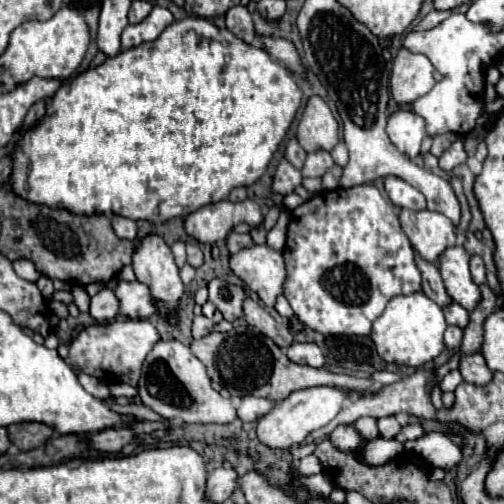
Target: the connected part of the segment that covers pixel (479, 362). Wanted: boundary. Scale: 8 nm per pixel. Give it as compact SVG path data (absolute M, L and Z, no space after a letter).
M481 352L463 354L459 360L459 372L463 374L465 382L471 382L471 384L487 384L491 380L491 374L493 374L487 368Z

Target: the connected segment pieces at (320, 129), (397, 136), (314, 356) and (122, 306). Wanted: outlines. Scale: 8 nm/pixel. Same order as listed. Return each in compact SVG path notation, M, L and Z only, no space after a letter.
M311 96L297 124L297 140L307 152L331 150L337 144L339 124L333 118L329 106L319 98Z
M397 110L389 116L387 124L387 136L391 144L409 156L411 160L419 156L421 152L421 142L425 138L425 120L417 116L411 110Z
M309 342L291 344L287 348L287 356L297 364L309 364L313 368L323 368L323 364L325 364L325 356L323 356L321 348L317 344L309 344Z
M119 282L115 288L115 296L119 300L119 314L127 318L149 318L157 312L155 304L151 302L149 288L139 282Z

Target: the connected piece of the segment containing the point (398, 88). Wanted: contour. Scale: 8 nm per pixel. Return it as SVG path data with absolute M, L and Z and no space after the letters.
M401 48L393 58L391 96L397 104L411 104L433 88L433 64L425 54Z

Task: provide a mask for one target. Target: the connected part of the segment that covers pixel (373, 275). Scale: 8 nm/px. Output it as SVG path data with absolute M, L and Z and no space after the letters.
M359 184L347 190L337 188L329 194L325 192L325 196L317 194L291 210L283 258L287 270L283 294L289 300L295 316L305 326L321 334L367 336L373 320L381 316L393 296L421 290L421 274L413 260L411 242L401 230L393 206L373 184Z

